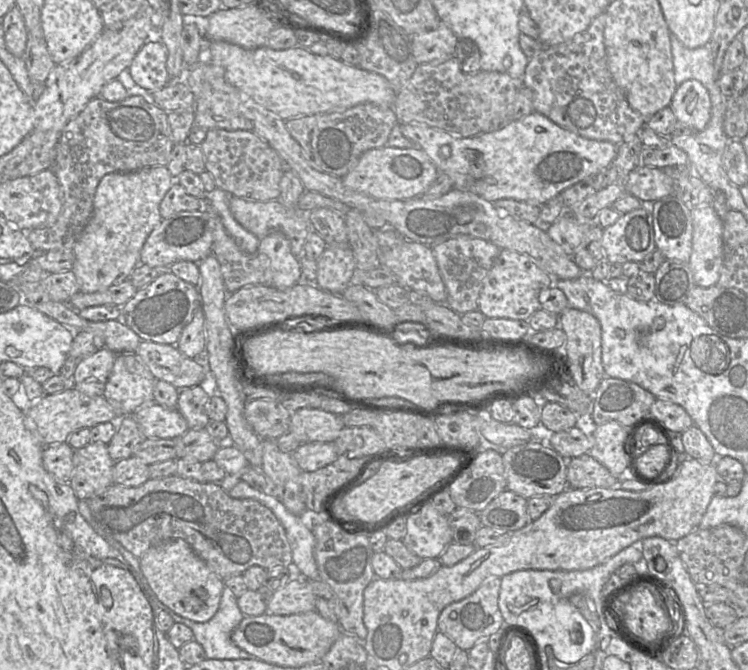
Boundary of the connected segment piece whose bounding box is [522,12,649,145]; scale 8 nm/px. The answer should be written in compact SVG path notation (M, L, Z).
M603 12L593 19L586 30L571 39L557 45L544 46L539 53L529 58L522 84L533 92L533 111L581 137L619 145L637 134L649 119L645 119L630 107L624 92L613 80L607 65L604 45L605 24L606 14Z

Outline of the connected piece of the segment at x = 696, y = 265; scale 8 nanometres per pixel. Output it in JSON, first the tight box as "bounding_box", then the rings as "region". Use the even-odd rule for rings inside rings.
{"bounding_box":[689,205,724,287],"region":[[[712,205],[692,207],[692,252],[689,266],[695,285],[709,287],[717,284],[723,263],[724,222]]]}

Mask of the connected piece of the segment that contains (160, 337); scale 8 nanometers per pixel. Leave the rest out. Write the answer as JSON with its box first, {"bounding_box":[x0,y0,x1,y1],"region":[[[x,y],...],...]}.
{"bounding_box":[117,271,200,346],"region":[[[166,271],[144,288],[137,290],[121,307],[122,314],[117,321],[122,321],[134,331],[141,341],[176,346],[183,328],[191,321],[198,307],[200,301],[196,287]]]}

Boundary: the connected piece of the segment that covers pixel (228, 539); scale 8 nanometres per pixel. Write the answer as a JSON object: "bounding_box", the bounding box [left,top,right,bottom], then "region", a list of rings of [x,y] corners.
{"bounding_box":[85,475,293,580],"region":[[[170,475],[165,478],[148,479],[137,487],[112,484],[100,494],[85,501],[88,502],[98,526],[137,558],[159,543],[183,539],[222,580],[243,575],[251,566],[264,569],[293,567],[291,548],[285,530],[272,511],[256,500],[230,497],[218,483],[197,482]]]}

